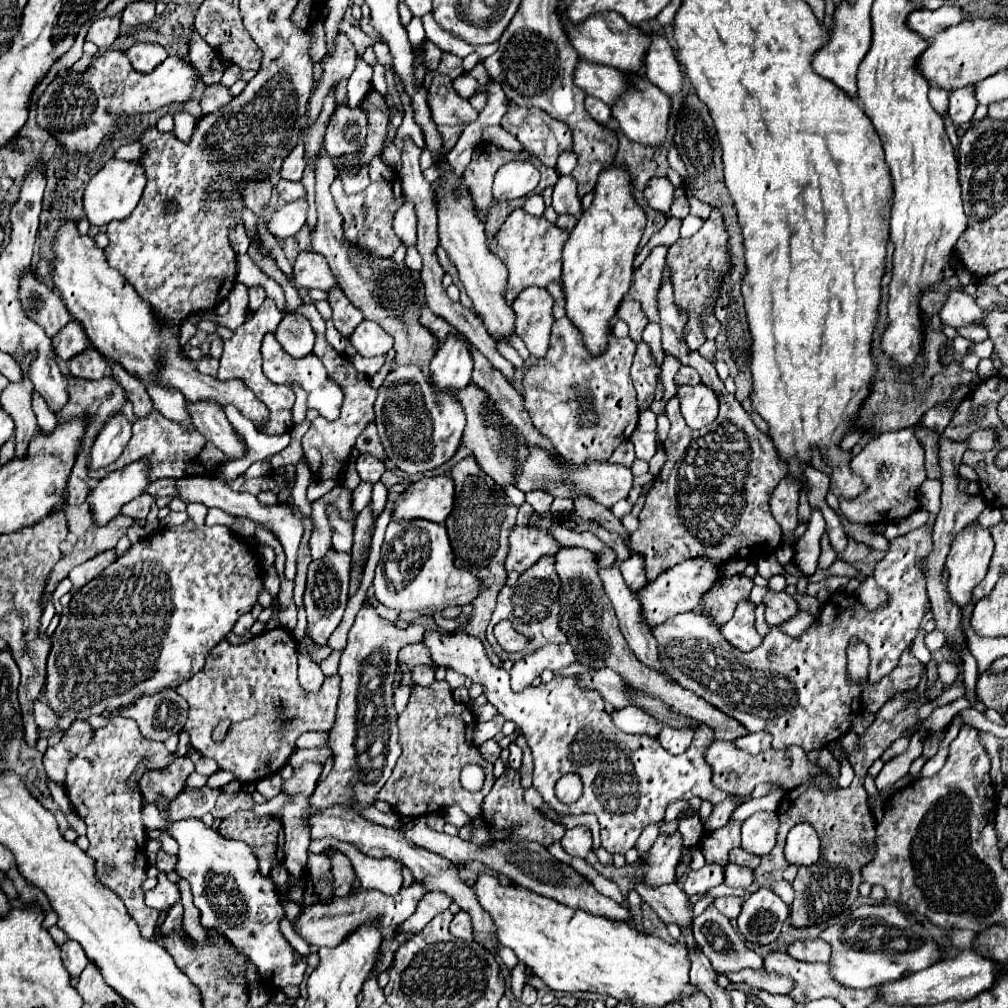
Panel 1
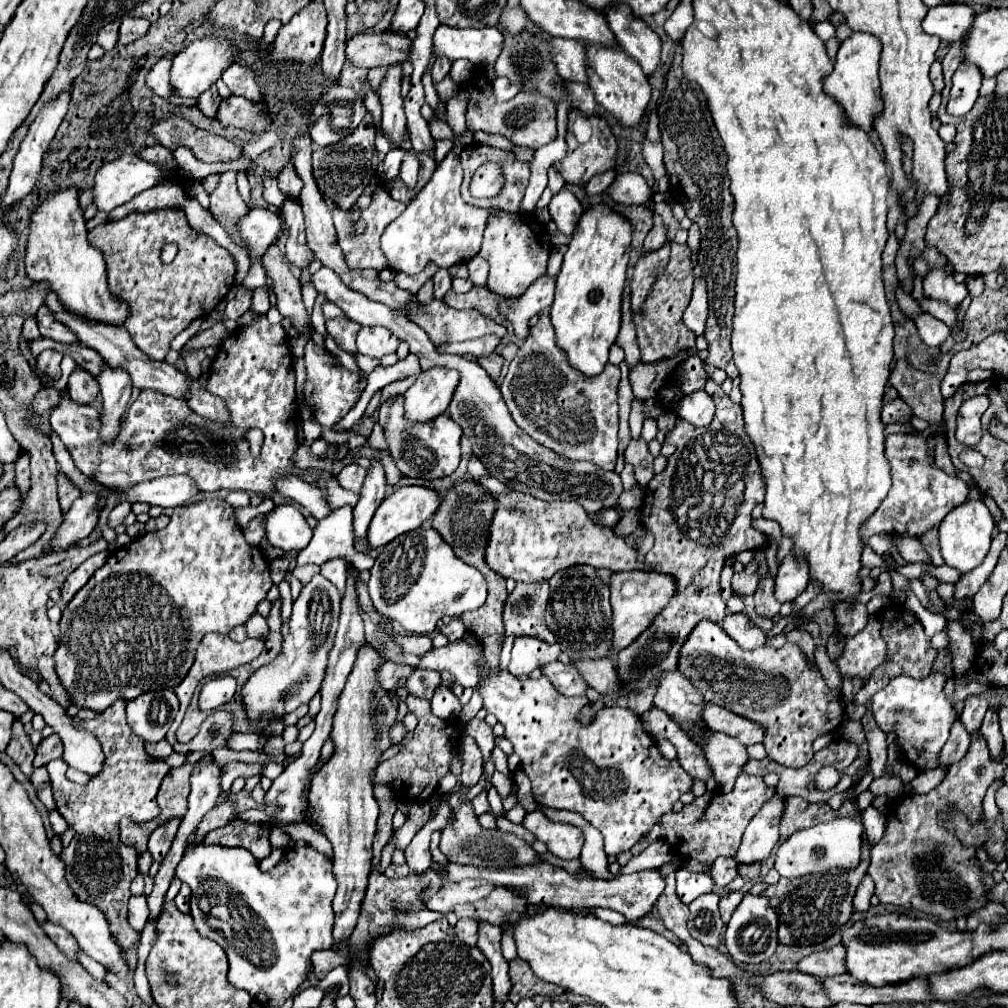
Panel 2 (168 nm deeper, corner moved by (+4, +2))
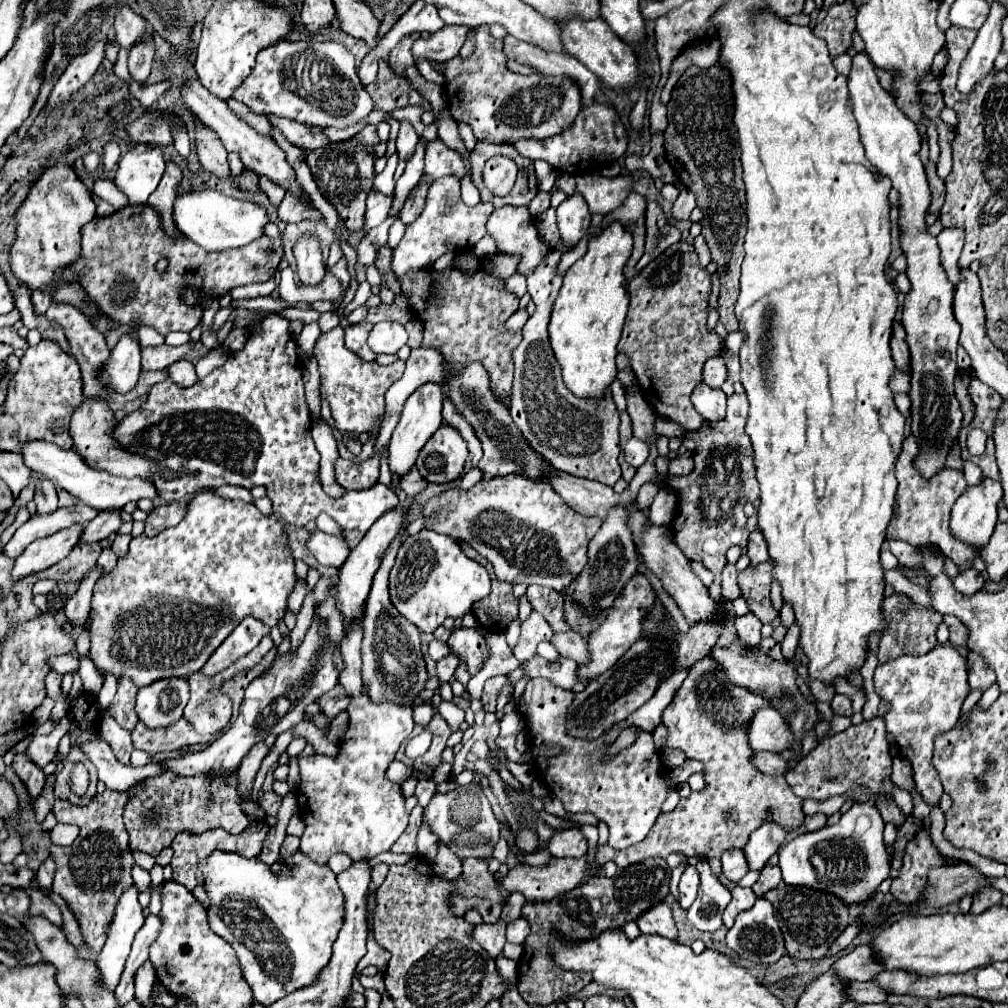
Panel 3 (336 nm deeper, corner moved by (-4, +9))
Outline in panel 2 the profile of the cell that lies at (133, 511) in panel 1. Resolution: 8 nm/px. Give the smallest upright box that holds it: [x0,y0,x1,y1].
[108,503,130,527]

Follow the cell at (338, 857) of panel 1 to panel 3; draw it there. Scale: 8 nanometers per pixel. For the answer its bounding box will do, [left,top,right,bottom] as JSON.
[198,850,344,1006]

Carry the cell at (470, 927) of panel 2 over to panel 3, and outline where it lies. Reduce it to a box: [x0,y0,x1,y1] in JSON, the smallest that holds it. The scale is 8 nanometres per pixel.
[472,918,506,958]

